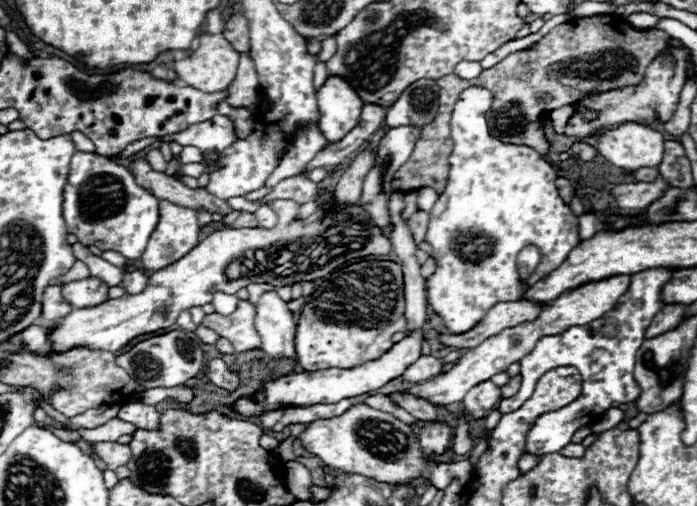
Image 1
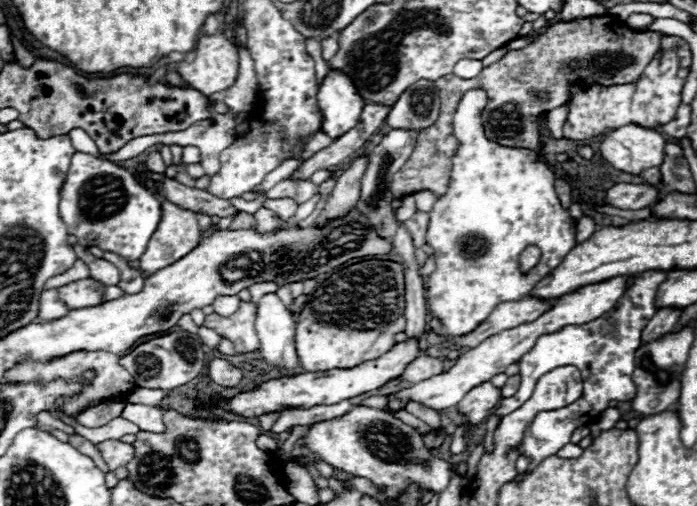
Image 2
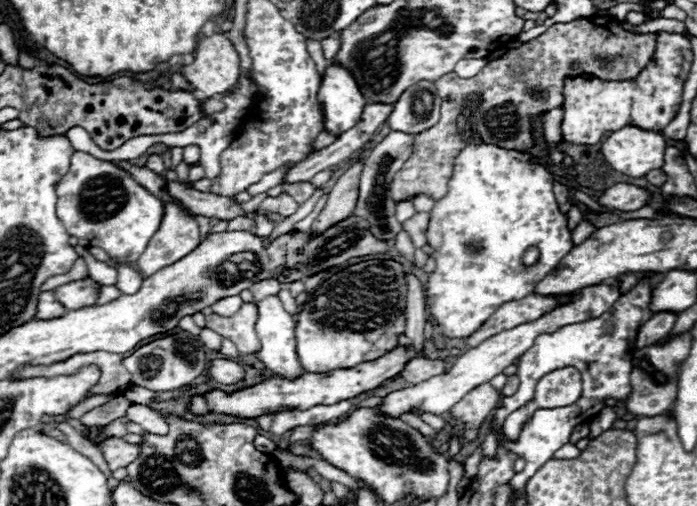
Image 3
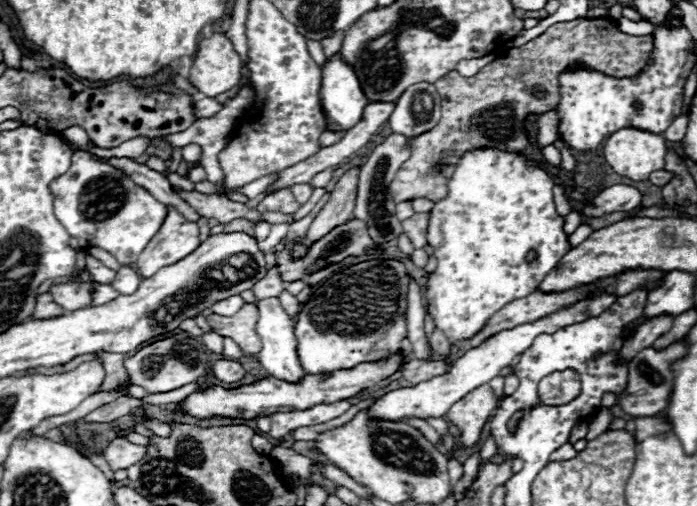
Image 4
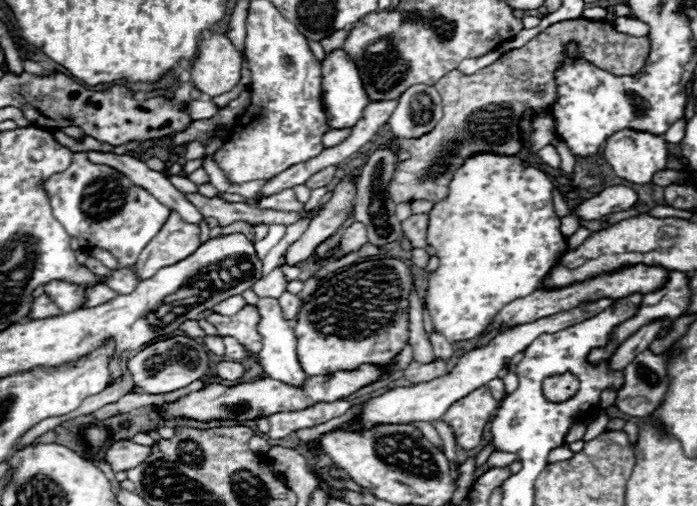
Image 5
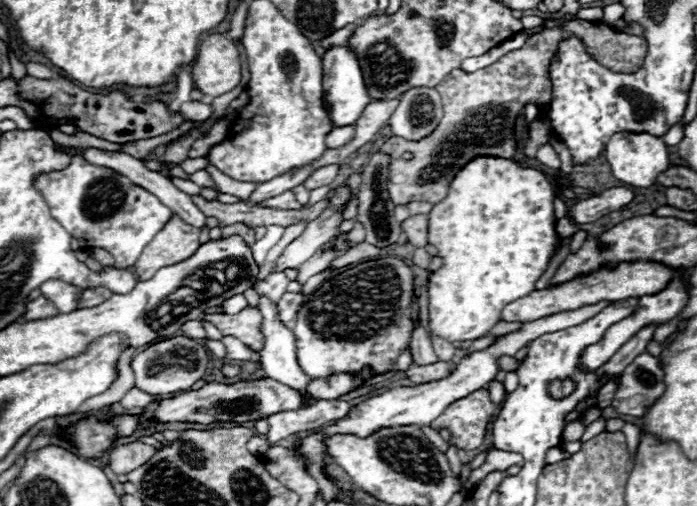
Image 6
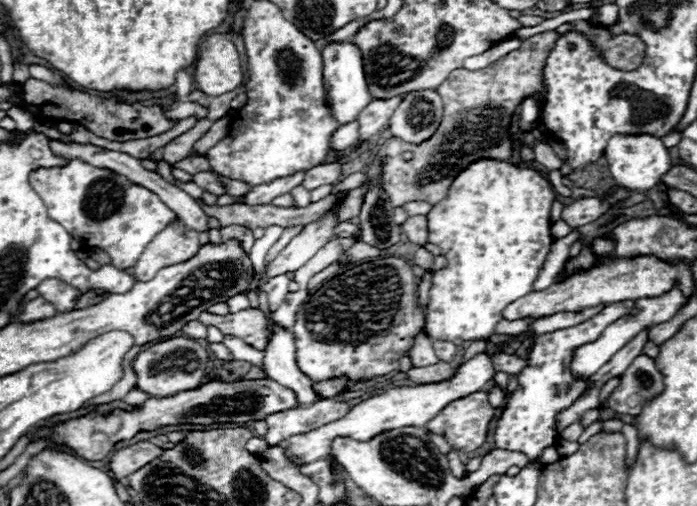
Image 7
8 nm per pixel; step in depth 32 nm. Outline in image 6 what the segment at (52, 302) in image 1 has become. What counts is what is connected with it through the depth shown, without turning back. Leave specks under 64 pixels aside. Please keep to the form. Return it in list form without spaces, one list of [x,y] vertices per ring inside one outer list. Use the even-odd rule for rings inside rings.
[[[44,296],[28,302],[26,306],[26,314],[22,316],[22,320],[30,322],[30,320],[42,320],[42,318],[50,318],[50,316],[56,316],[58,310],[56,306],[52,306],[52,302],[48,302]]]

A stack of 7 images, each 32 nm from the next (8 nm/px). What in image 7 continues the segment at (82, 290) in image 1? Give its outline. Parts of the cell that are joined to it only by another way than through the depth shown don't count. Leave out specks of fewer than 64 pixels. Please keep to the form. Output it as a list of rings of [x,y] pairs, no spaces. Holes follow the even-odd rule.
[[[50,278],[50,280],[44,280],[38,284],[36,288],[40,292],[40,296],[44,300],[48,300],[58,312],[70,312],[76,304],[76,300],[80,298],[80,292],[72,286],[68,286],[66,282],[62,280],[56,280],[56,278]]]

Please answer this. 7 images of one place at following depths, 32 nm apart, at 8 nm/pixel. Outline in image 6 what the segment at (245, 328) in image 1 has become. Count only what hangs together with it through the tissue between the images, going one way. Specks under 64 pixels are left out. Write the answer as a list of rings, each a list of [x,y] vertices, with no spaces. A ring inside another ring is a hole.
[[[244,308],[238,314],[202,314],[202,322],[214,324],[224,336],[234,336],[242,340],[252,350],[260,352],[264,348],[264,334],[260,332],[262,326],[262,314],[258,308]]]

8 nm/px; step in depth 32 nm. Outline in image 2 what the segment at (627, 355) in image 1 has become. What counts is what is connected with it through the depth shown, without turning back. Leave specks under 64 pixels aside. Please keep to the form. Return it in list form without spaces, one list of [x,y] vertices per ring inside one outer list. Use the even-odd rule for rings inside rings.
[[[650,270],[650,272],[638,274],[636,282],[622,294],[620,302],[616,302],[616,306],[612,310],[608,310],[608,314],[602,314],[600,318],[586,322],[584,326],[564,326],[564,330],[560,330],[556,334],[544,334],[542,338],[536,340],[534,348],[528,354],[524,354],[524,358],[520,358],[520,362],[518,362],[518,366],[520,366],[520,372],[518,372],[520,388],[514,396],[500,400],[500,404],[496,408],[496,414],[500,418],[504,418],[506,414],[520,408],[526,400],[530,400],[530,396],[534,394],[534,384],[538,382],[538,378],[544,376],[546,372],[554,370],[554,368],[560,368],[560,366],[576,366],[582,372],[584,392],[576,402],[572,402],[564,408],[538,412],[534,416],[534,420],[530,422],[530,426],[524,432],[524,438],[518,446],[520,456],[530,458],[530,466],[526,472],[518,474],[514,482],[520,482],[544,458],[552,456],[564,444],[568,444],[572,432],[578,426],[590,424],[602,410],[606,410],[610,406],[608,404],[610,400],[628,402],[632,398],[632,394],[636,394],[636,390],[634,390],[636,386],[632,386],[634,352],[640,346],[642,328],[648,324],[648,320],[656,312],[656,308],[654,308],[656,290],[664,282],[666,276],[668,276],[668,272],[662,272],[662,270],[654,270],[654,272]]]

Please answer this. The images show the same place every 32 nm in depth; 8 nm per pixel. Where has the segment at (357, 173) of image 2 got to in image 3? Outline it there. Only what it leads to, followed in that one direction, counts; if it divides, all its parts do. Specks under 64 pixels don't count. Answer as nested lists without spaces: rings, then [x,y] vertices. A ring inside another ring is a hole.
[[[362,162],[352,164],[336,182],[334,190],[328,194],[328,202],[324,206],[324,210],[318,214],[318,218],[314,220],[310,234],[322,234],[326,232],[330,226],[346,220],[358,200],[358,180],[360,180],[360,172],[362,172]]]

